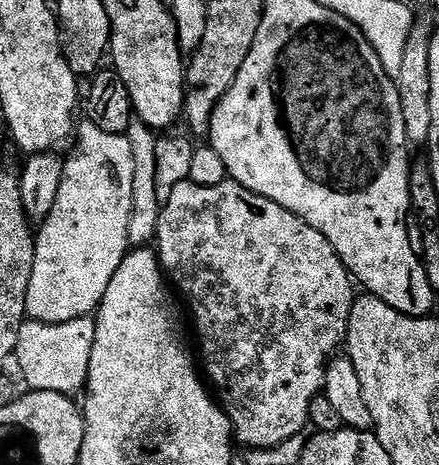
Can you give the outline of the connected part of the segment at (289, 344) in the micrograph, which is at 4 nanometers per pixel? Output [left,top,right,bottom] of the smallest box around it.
[153,179,357,449]

